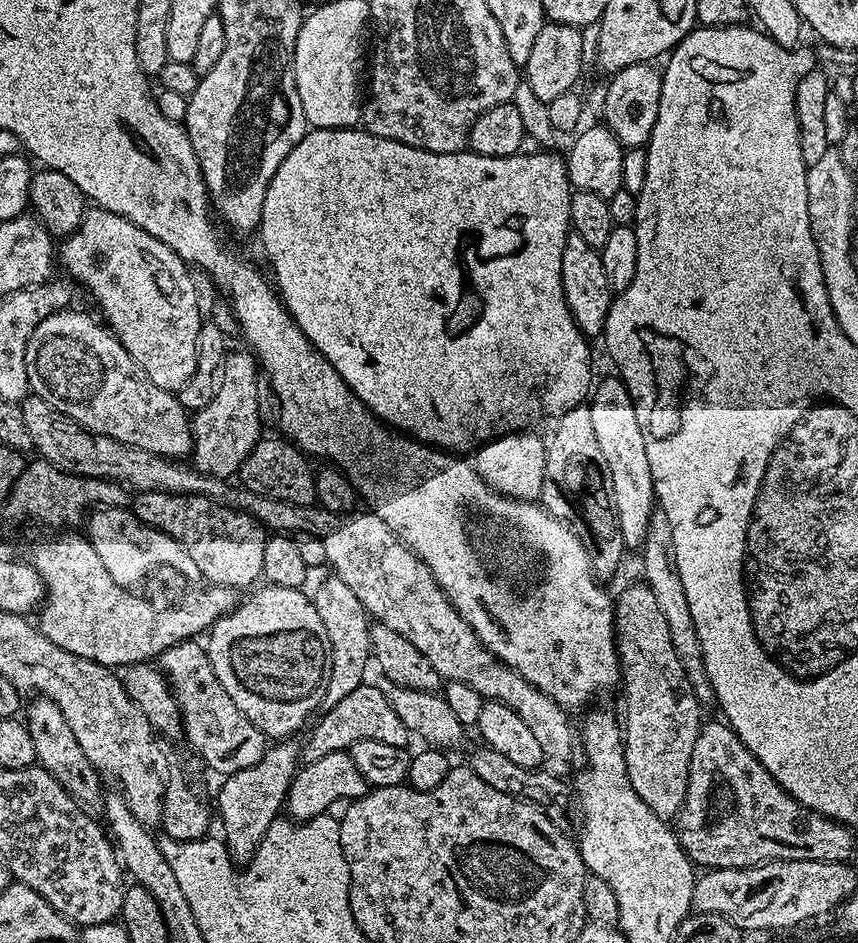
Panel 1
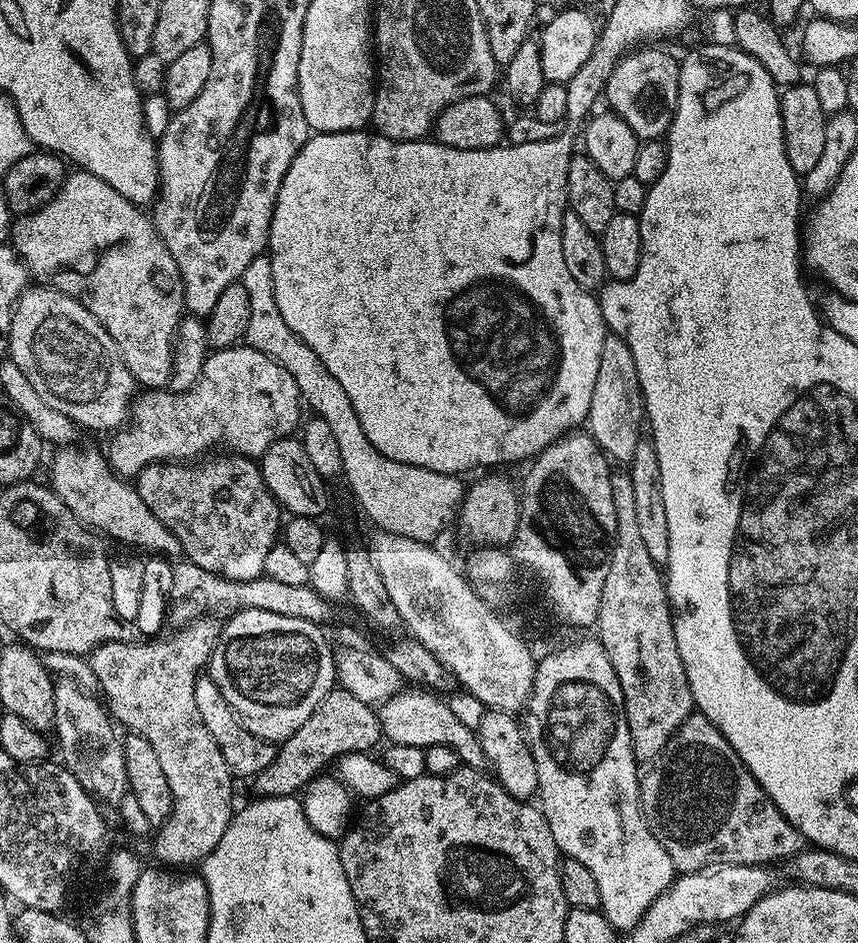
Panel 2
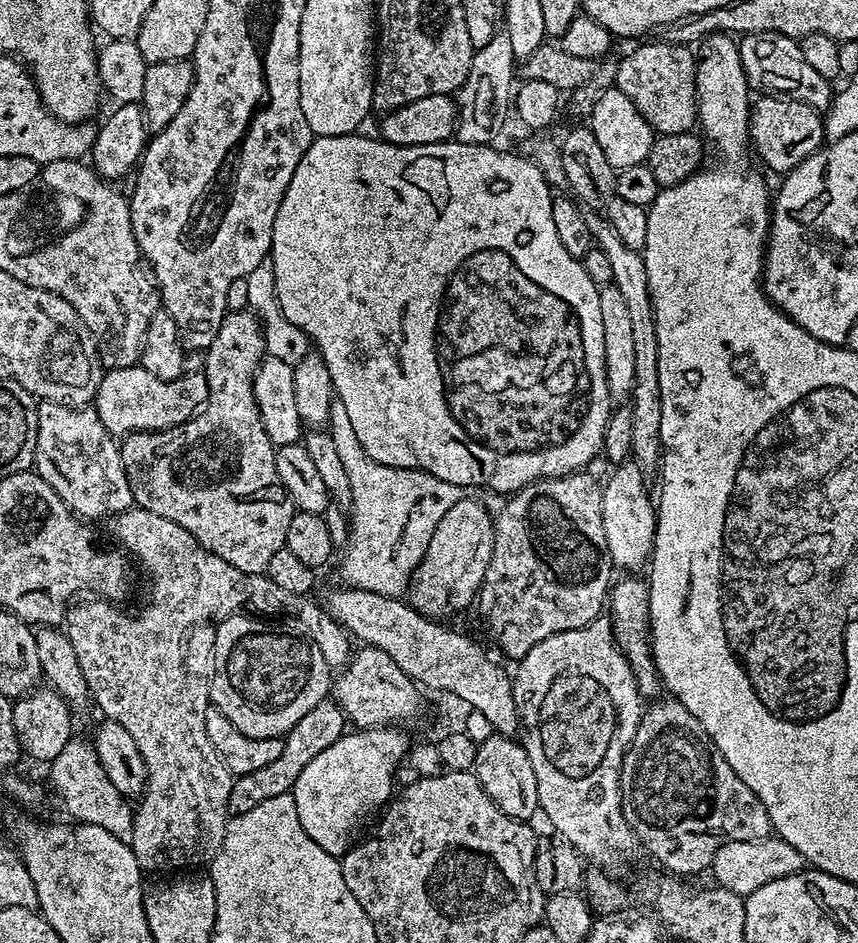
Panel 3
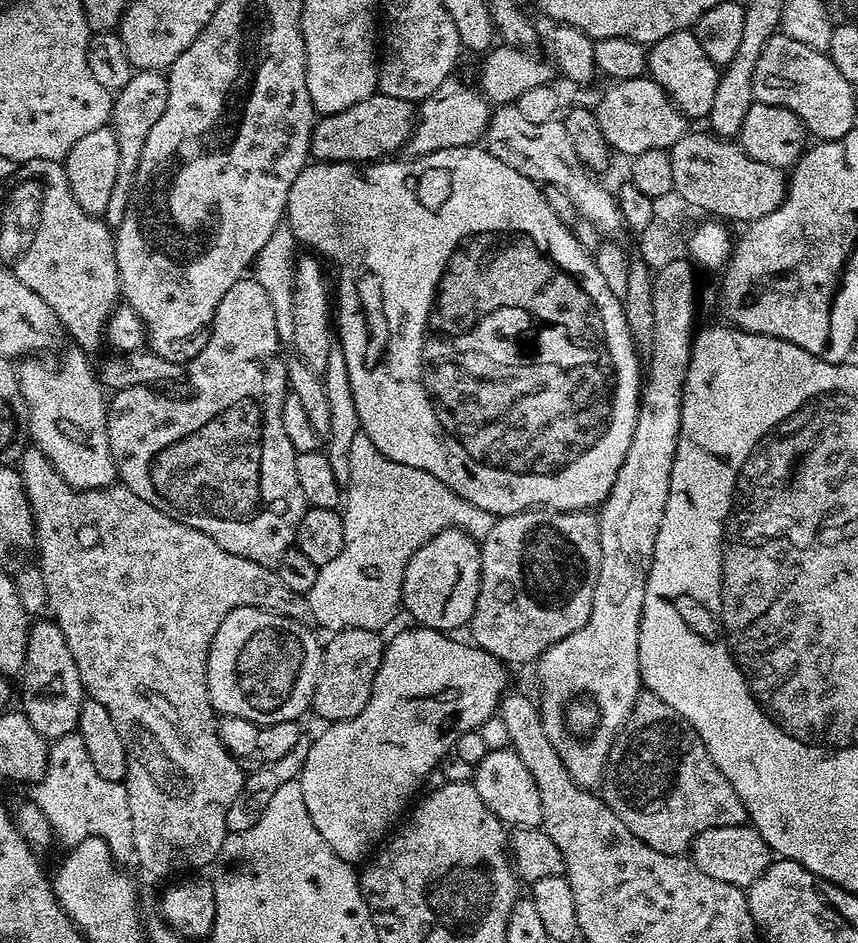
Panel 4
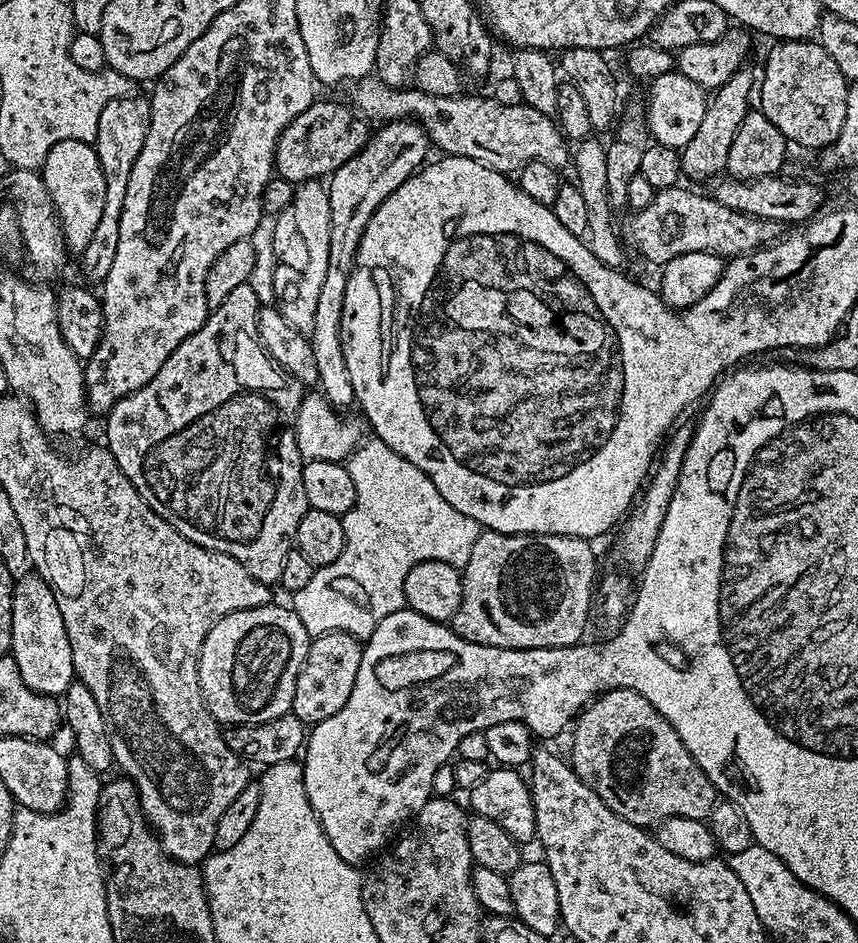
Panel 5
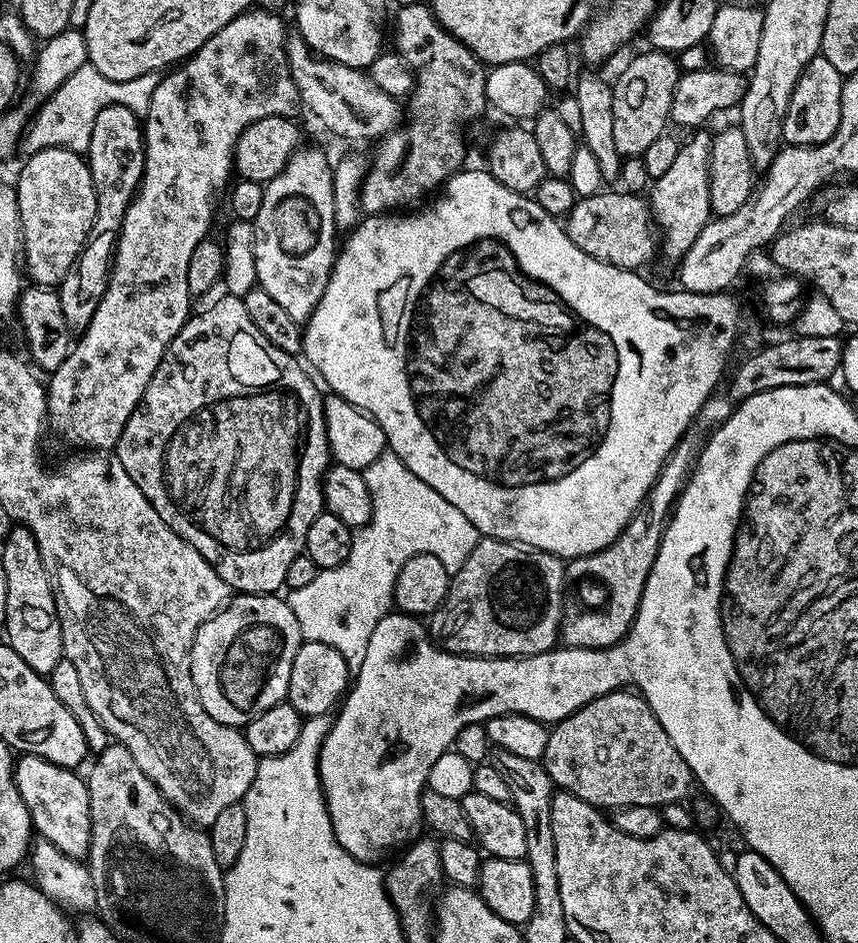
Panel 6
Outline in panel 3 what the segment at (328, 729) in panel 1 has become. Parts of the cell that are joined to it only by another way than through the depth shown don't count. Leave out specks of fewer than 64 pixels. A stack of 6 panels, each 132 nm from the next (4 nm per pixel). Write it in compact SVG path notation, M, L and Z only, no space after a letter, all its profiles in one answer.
M325 698L310 710L310 714L303 718L289 730L288 735L283 737L282 755L269 762L267 766L262 766L259 770L250 770L250 774L242 774L235 777L232 781L230 790L230 802L228 811L232 816L246 814L246 810L254 810L261 802L266 802L270 798L278 798L278 794L291 792L294 782L298 782L298 774L306 770L306 766L313 758L318 758L326 746L334 746L338 738L344 735L346 731L346 721L344 712L336 705L336 701L331 698Z

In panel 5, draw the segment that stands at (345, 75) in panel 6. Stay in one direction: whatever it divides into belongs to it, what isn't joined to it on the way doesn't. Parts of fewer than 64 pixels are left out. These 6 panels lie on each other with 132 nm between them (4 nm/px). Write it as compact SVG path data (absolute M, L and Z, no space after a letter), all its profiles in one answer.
M369 74L364 79L355 81L353 88L356 89L352 92L353 101L351 100L351 103L358 109L359 115L372 122L375 122L375 120L380 120L376 122L410 120L421 124L428 134L429 141L435 147L437 144L443 155L474 158L474 162L482 162L482 166L505 174L519 173L525 164L535 160L546 162L550 167L557 170L563 169L562 166L567 160L569 163L570 148L568 152L567 146L569 147L569 145L566 143L566 137L561 132L559 124L556 123L553 117L542 114L542 110L534 110L523 102L514 106L502 106L502 102L498 102L491 95L468 96L469 94L461 94L450 98L438 98L420 91L415 86L402 88L386 86L386 82L382 82L374 74Z

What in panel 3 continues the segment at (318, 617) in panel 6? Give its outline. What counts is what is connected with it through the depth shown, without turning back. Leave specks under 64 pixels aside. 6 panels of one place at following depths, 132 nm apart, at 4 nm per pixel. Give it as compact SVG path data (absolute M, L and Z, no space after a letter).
M333 399L327 427L350 478L352 495L348 539L340 560L341 581L350 588L403 597L414 569L426 554L426 546L430 546L430 538L434 538L434 529L442 522L442 514L466 499L466 490L454 486L454 482L442 482L442 478L434 478L434 474L420 468L395 468L374 462L362 450L362 442L358 442L358 434L354 434L354 426L346 418L346 406L340 400Z

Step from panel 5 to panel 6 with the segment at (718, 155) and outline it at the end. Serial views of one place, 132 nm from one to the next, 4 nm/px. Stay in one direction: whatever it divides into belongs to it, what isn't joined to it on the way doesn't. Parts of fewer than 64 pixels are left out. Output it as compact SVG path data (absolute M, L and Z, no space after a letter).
M704 130L697 131L687 141L681 143L678 155L675 156L674 162L668 169L666 174L662 174L662 178L652 180L650 184L650 207L652 209L652 219L656 222L657 229L662 230L662 256L673 262L679 262L690 246L698 239L698 234L702 233L702 228L706 227L708 222L712 220L714 213L710 206L710 150L712 149L712 136L704 133Z

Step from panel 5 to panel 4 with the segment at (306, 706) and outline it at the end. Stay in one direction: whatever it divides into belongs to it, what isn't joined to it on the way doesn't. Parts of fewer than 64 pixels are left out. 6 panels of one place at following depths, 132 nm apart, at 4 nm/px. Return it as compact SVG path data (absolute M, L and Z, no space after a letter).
M341 628L333 631L320 654L320 673L314 686L311 711L317 712L324 722L349 720L364 709L372 690L374 674L384 656L383 639L377 633L361 628Z

